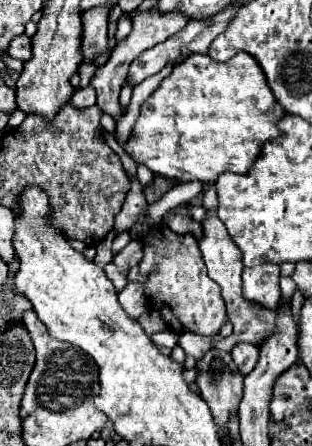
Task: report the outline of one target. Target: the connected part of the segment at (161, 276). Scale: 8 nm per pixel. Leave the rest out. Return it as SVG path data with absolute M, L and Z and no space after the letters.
M179 205L171 209L159 223L151 225L147 235L141 239L143 243L143 259L139 263L139 273L147 277L143 283L145 295L149 299L151 309L159 311L167 327L175 333L193 331L197 335L217 335L219 329L225 325L227 307L223 303L223 295L213 279L209 279L207 269L203 267L203 257L199 251L199 243L193 233L173 233L167 227L167 219L173 213L181 213L183 217L191 219L191 211L187 205Z

